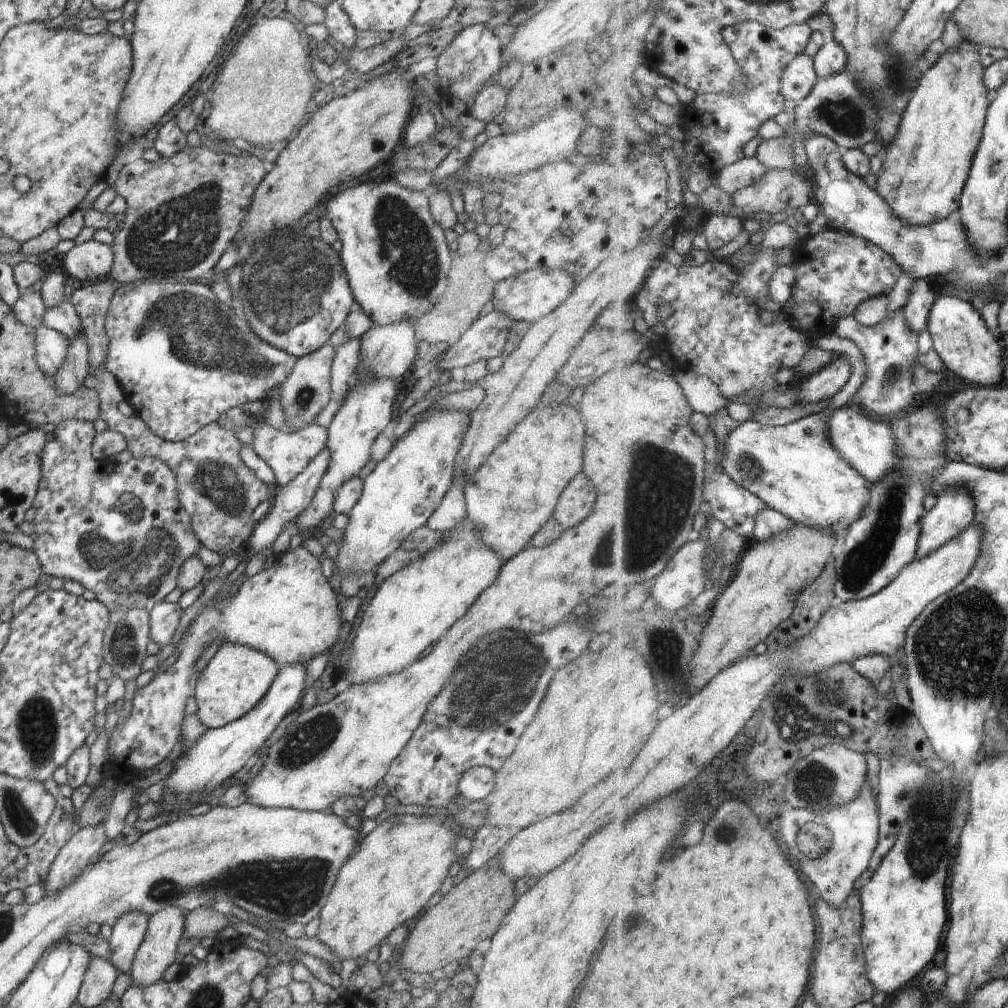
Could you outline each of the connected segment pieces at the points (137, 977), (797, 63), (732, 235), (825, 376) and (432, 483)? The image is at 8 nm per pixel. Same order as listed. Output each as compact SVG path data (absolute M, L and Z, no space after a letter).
M165 906L161 911L154 913L149 918L144 940L136 949L132 966L128 973L131 976L131 985L149 987L163 980L166 969L175 962L178 956L178 942L183 937L185 929L185 912L173 906Z
M802 53L788 65L783 76L785 99L796 104L803 103L819 83L815 58L810 53Z
M732 213L727 216L713 215L703 234L707 237L710 249L718 250L736 240L744 230L744 219Z
M842 355L841 358L834 361L830 366L826 367L825 369L822 369L819 373L816 373L814 376L804 380L802 384L800 385L800 391L799 394L799 401L797 404L800 403L816 403L816 402L822 402L822 400L831 400L840 392L848 382L850 382L850 379L852 378L852 366L850 366L850 360L849 356Z
M434 409L425 419L414 421L402 438L394 440L387 457L376 464L372 473L363 480L361 497L348 514L350 521L339 547L338 562L334 566L334 571L339 569L341 578L350 573L373 572L389 554L401 548L402 541L413 530L427 524L428 517L451 487L456 453L467 433L471 414L468 411Z

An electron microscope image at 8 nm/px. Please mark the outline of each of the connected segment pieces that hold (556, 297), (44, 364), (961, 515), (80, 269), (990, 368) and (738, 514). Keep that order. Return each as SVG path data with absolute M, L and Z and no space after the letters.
M560 269L526 271L495 283L489 309L505 315L510 321L533 323L564 302L575 284L573 275Z
M42 324L35 329L35 359L38 368L50 377L61 369L66 360L69 340L54 329Z
M967 489L939 495L937 502L923 522L920 561L966 533L975 524L976 503Z
M90 239L75 245L64 258L64 271L78 280L110 279L113 265L113 250L111 245Z
M946 294L939 296L929 318L929 330L934 338L934 348L952 373L980 387L998 387L1003 384L1006 350L1001 342L1002 336L992 334L972 301Z
M719 467L706 480L705 498L713 516L722 521L727 529L747 538L749 543L755 539L758 517L769 508L760 496Z

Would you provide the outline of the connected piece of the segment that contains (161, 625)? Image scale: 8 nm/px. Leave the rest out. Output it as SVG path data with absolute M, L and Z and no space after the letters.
M160 602L149 610L149 633L160 647L171 644L184 610L180 603Z

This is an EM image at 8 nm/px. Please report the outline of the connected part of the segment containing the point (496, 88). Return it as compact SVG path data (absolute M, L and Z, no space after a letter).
M498 84L485 88L476 96L472 106L468 108L466 116L476 118L485 125L500 121L509 92L510 90L503 89Z

